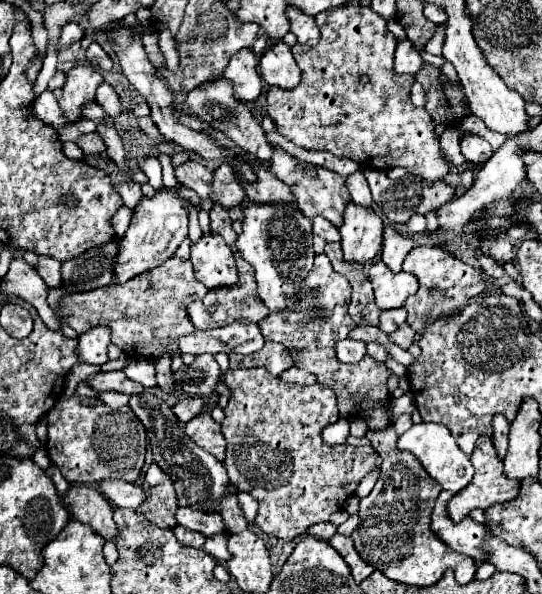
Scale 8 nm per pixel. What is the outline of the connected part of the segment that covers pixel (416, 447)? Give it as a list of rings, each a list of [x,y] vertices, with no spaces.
[[[422,421],[418,425],[412,425],[398,439],[398,449],[410,451],[422,463],[422,467],[428,471],[428,475],[432,479],[436,479],[442,485],[442,489],[446,489],[450,493],[458,493],[460,489],[464,489],[474,475],[474,467],[472,467],[470,457],[458,449],[458,443],[452,437],[452,433],[448,431],[448,427],[444,427],[440,423],[424,423]]]

